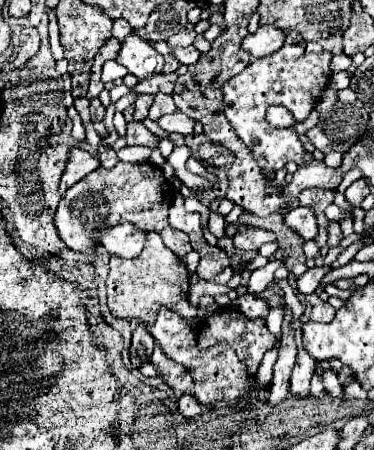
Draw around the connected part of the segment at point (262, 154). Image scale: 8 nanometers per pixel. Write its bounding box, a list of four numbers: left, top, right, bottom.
[222,32,332,174]

